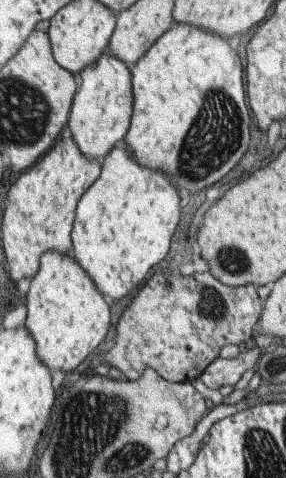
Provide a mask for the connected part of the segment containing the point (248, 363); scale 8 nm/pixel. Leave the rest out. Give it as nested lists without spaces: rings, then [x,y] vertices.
[[[253,347],[236,358],[216,358],[206,370],[200,374],[200,379],[210,389],[220,389],[224,385],[235,385],[248,368],[256,369],[261,351],[266,347]]]

